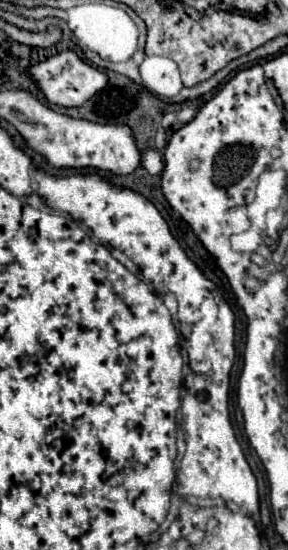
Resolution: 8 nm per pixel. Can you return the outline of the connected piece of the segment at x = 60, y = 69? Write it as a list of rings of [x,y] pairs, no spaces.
[[[71,50],[59,52],[57,56],[51,56],[51,58],[43,60],[43,62],[31,64],[27,68],[27,76],[39,86],[39,90],[43,92],[43,96],[45,96],[47,102],[57,104],[57,106],[65,106],[65,108],[83,106],[93,94],[97,94],[107,84],[107,76],[99,68],[89,66],[87,62],[83,62]]]

